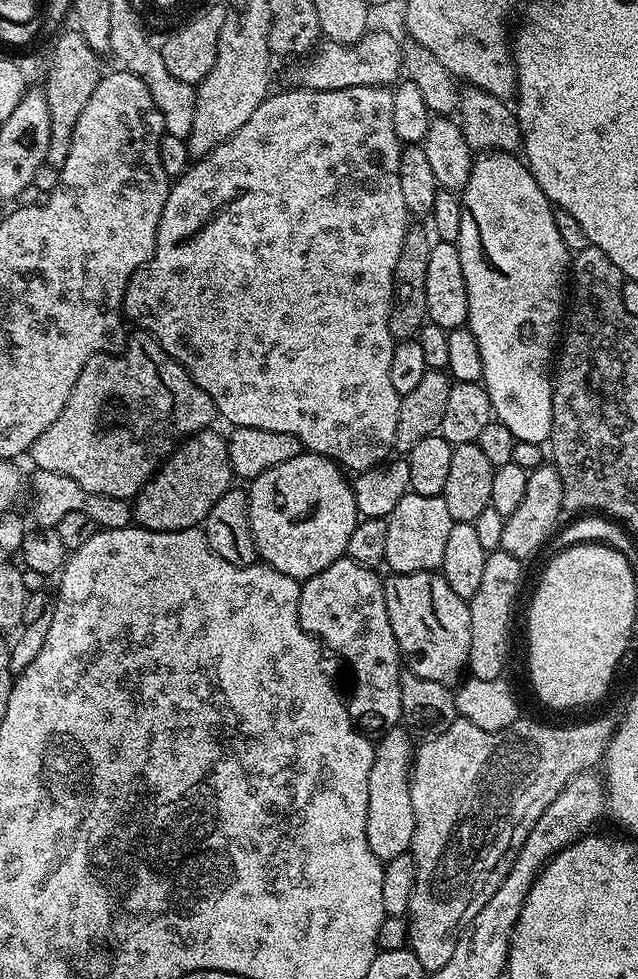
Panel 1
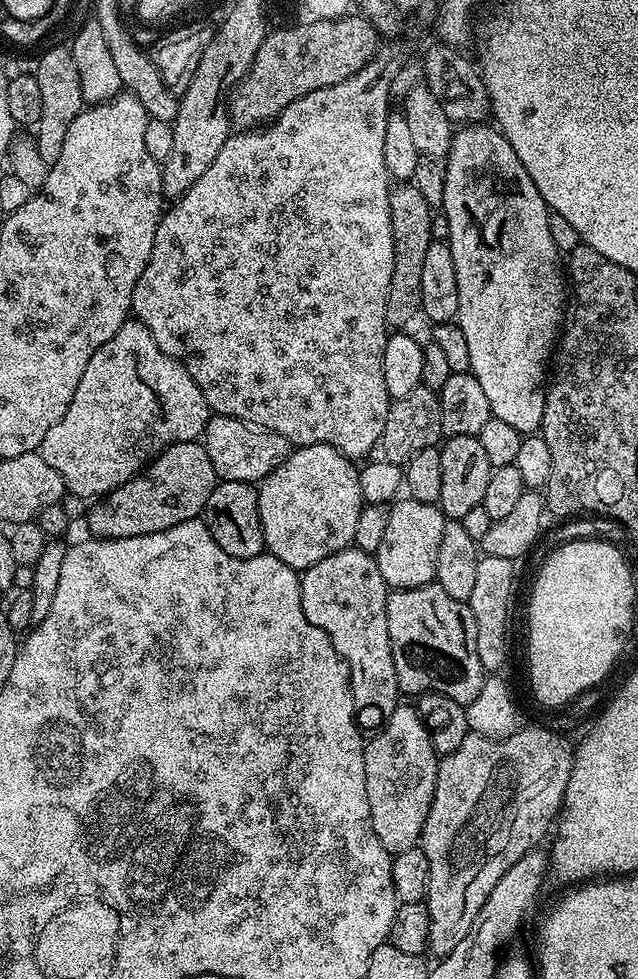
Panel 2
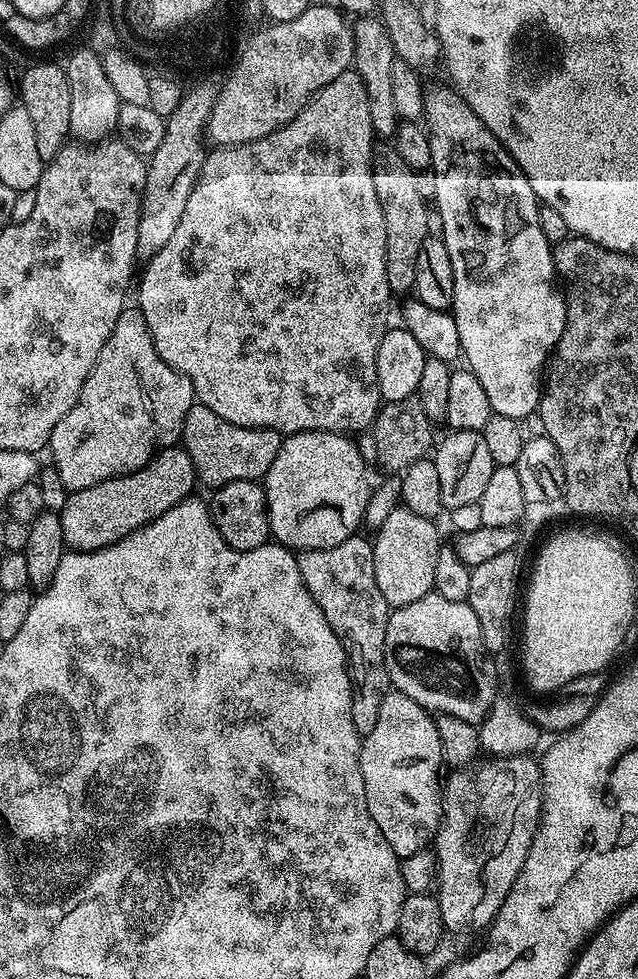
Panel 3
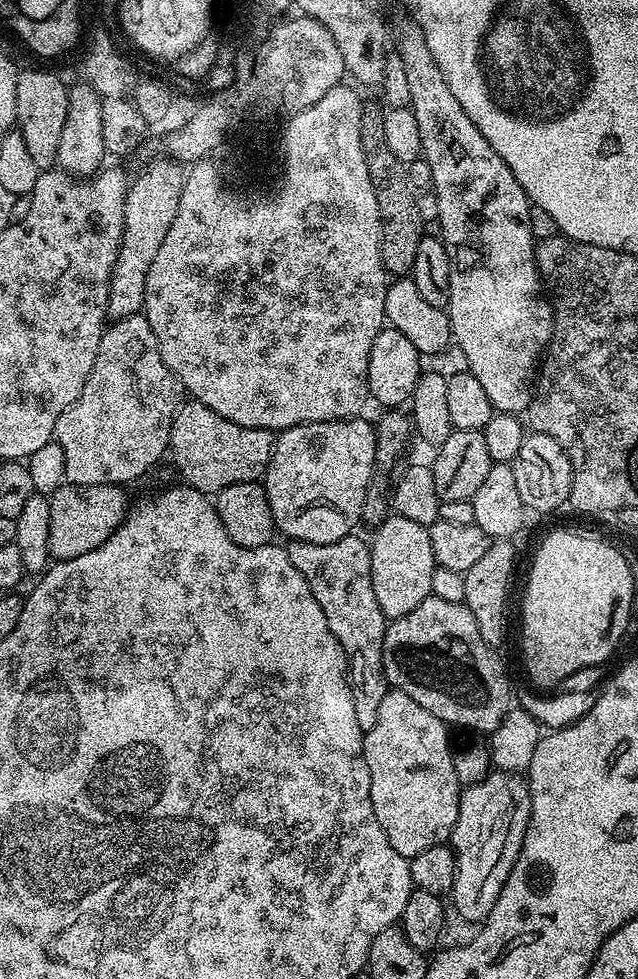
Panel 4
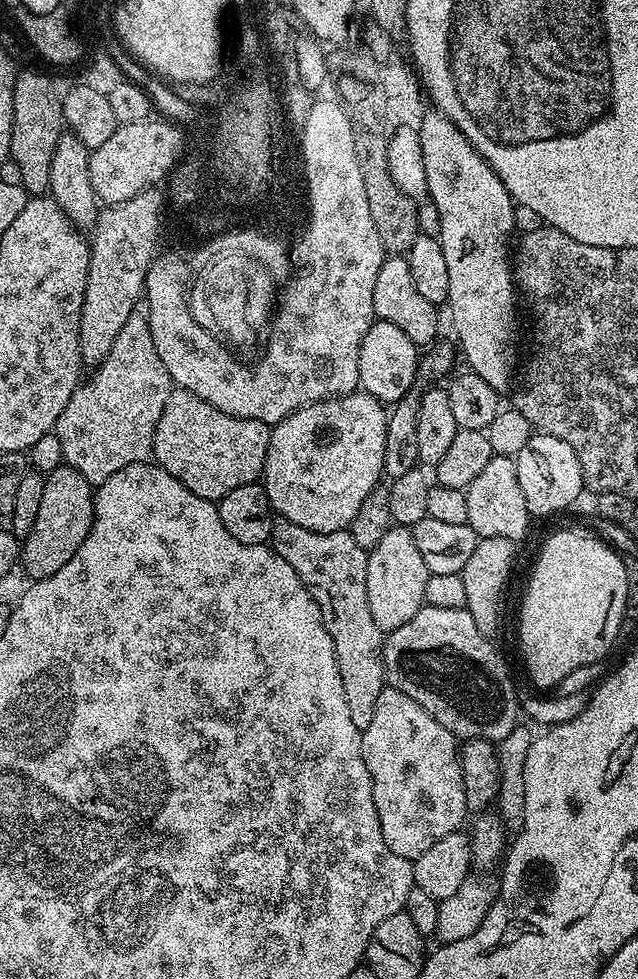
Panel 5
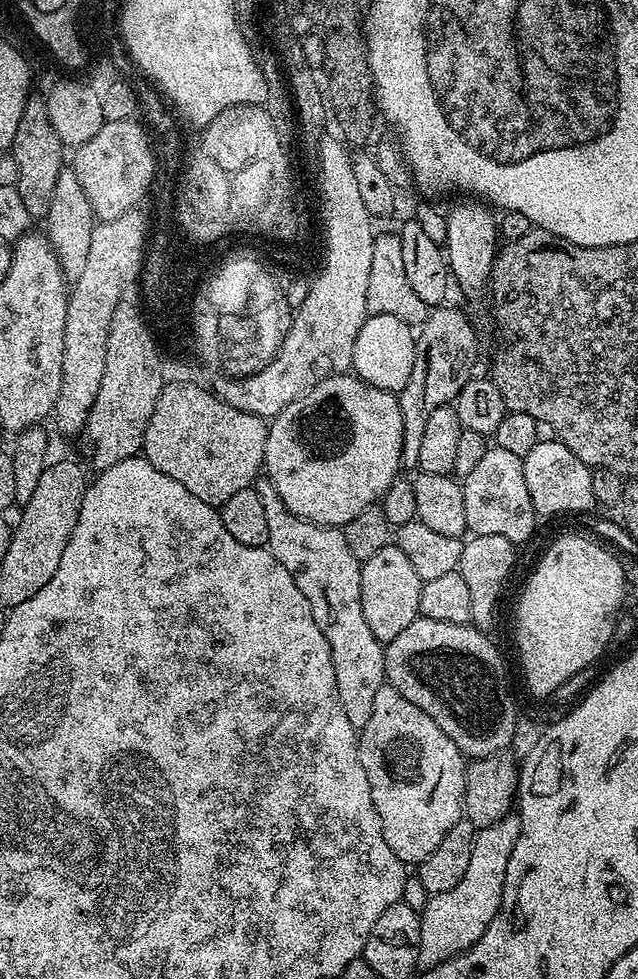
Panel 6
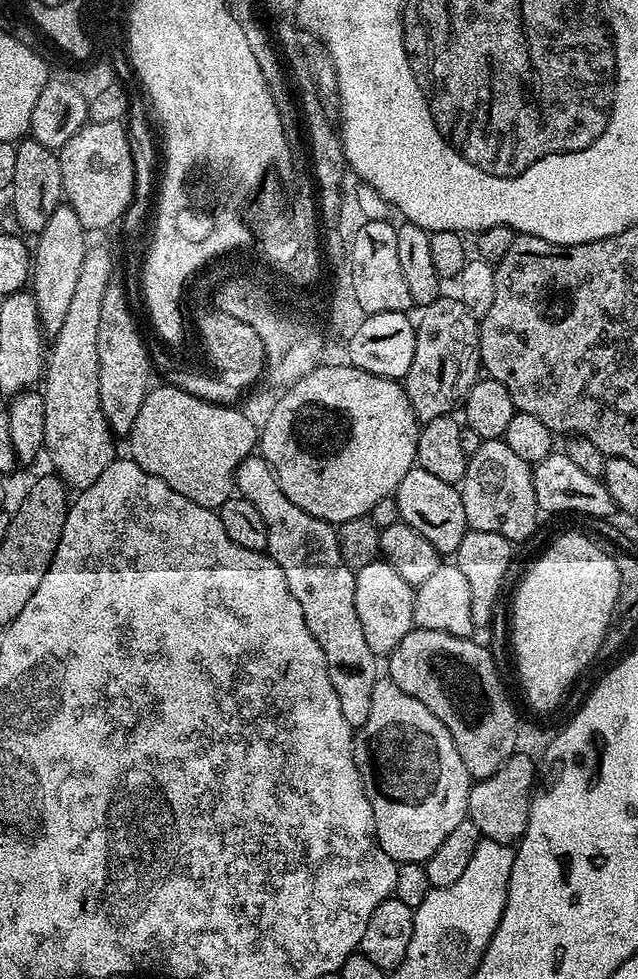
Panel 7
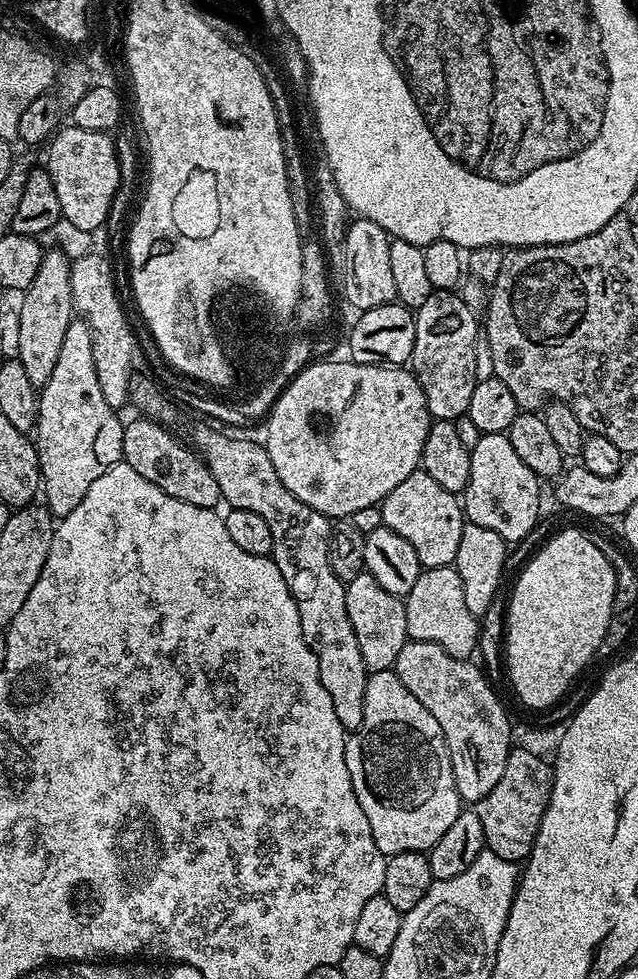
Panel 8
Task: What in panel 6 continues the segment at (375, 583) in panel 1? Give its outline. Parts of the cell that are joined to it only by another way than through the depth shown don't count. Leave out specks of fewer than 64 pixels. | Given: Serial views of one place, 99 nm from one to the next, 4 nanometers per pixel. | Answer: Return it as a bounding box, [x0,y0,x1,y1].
[255,478,385,730]

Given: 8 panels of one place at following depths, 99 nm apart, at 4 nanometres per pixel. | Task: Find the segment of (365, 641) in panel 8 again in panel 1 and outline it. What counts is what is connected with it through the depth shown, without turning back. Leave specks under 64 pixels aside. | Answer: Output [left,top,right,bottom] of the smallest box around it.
[384,490,454,574]

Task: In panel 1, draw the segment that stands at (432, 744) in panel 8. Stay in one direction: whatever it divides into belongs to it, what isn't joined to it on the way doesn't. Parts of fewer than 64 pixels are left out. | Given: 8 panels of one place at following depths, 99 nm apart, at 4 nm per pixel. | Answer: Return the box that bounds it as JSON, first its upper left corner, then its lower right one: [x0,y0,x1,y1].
[366,727,414,862]

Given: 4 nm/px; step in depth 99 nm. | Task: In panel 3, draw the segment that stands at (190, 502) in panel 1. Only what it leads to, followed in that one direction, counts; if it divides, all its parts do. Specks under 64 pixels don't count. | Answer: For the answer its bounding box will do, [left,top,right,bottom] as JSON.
[58,447,197,552]

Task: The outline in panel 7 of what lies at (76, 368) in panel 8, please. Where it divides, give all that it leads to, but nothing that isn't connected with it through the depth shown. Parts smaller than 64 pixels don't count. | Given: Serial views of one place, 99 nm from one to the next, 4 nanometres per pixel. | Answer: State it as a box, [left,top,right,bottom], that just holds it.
[42,246,118,490]

